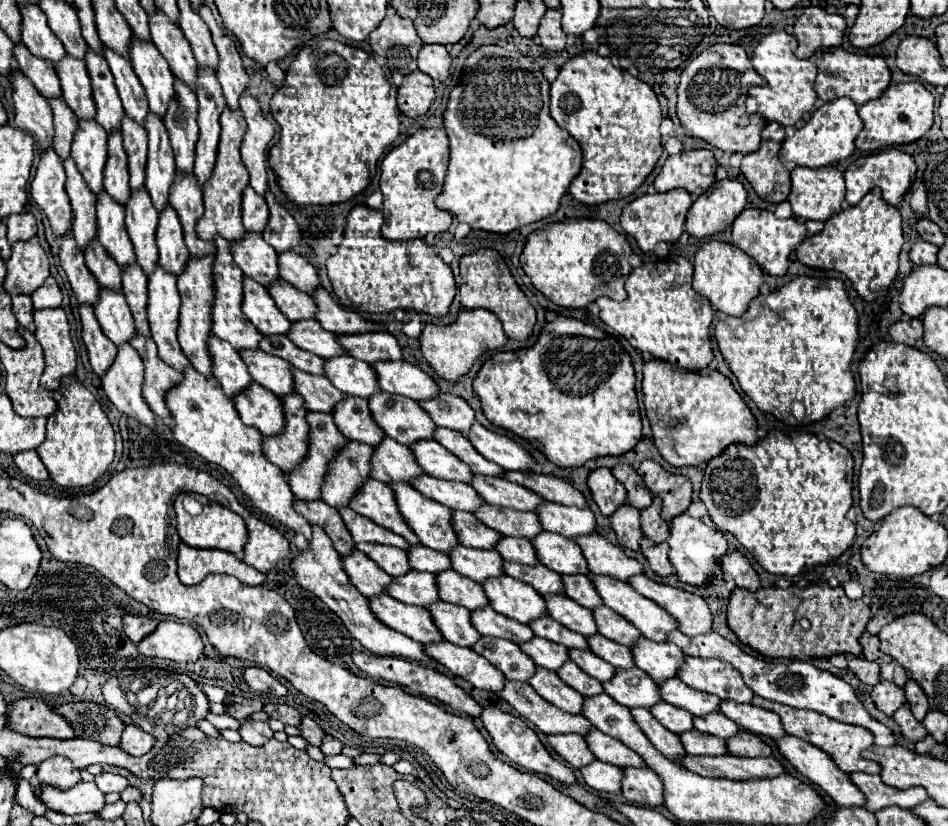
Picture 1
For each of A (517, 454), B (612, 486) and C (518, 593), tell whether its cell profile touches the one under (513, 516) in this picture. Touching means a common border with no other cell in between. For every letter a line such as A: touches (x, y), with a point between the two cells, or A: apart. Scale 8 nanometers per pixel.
A: apart
B: apart
C: apart

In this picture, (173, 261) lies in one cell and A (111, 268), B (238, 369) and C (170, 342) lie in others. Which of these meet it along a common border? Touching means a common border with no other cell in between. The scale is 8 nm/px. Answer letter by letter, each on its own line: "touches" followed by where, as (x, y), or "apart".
A: apart
B: apart
C: touches (166, 269)

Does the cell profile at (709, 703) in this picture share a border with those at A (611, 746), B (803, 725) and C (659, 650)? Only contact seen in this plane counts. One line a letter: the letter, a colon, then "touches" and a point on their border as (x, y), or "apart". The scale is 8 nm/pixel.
A: apart
B: apart
C: touches (666, 679)

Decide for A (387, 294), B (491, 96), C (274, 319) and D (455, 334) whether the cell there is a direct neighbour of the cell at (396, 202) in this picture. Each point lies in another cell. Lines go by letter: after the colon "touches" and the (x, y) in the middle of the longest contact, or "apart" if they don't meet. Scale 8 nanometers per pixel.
A: touches (391, 239)
B: touches (444, 177)
C: apart
D: apart

